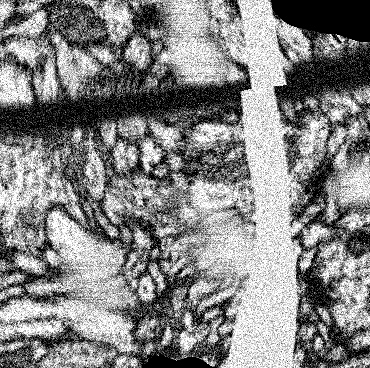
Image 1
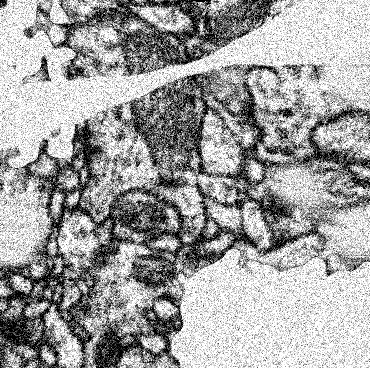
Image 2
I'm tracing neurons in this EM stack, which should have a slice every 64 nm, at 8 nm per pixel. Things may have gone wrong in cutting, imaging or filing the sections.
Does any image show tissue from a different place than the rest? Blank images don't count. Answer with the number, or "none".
none

